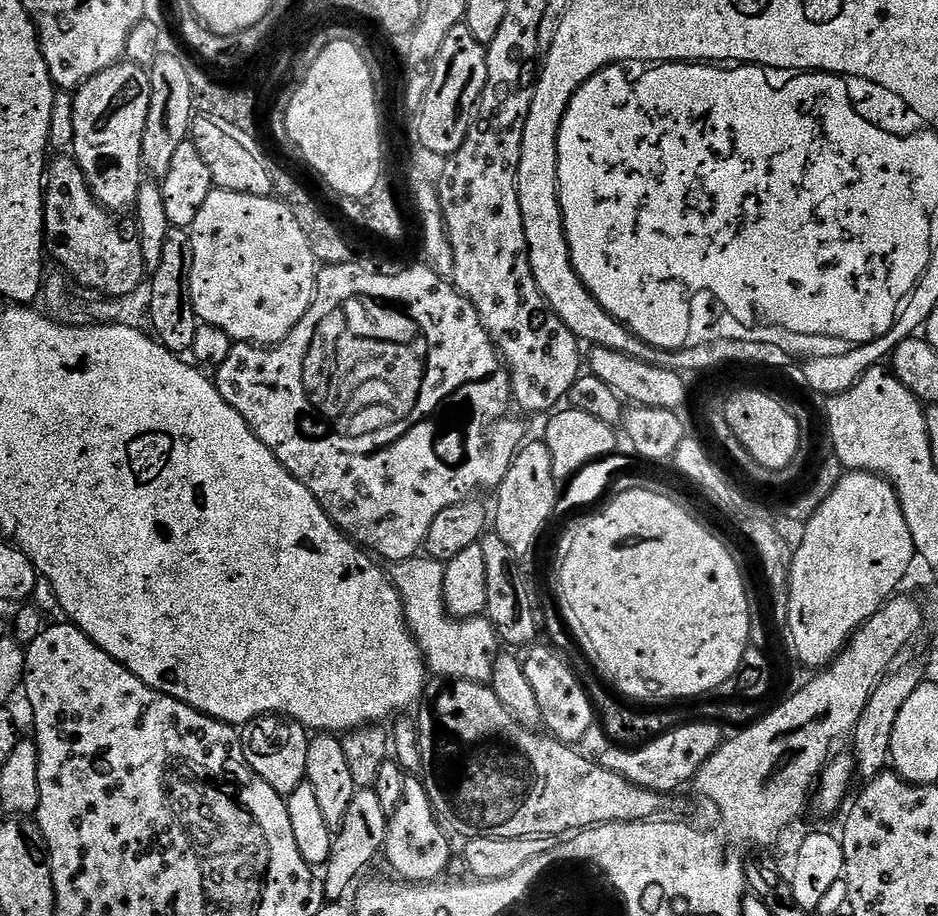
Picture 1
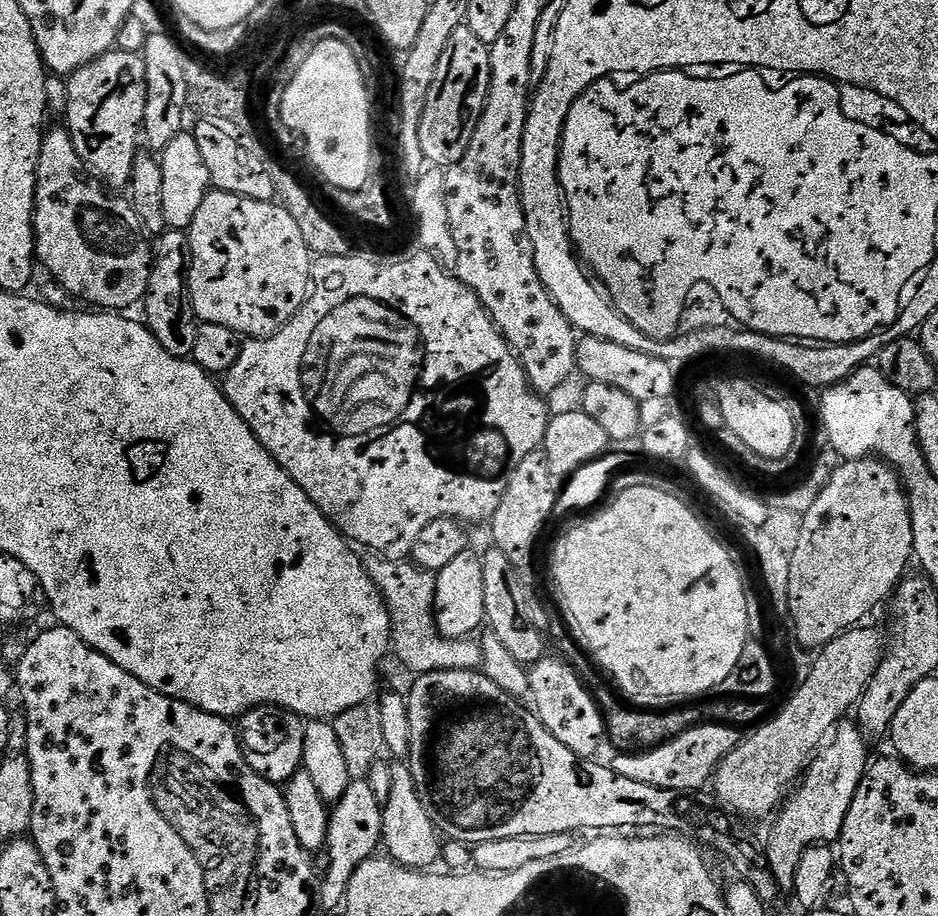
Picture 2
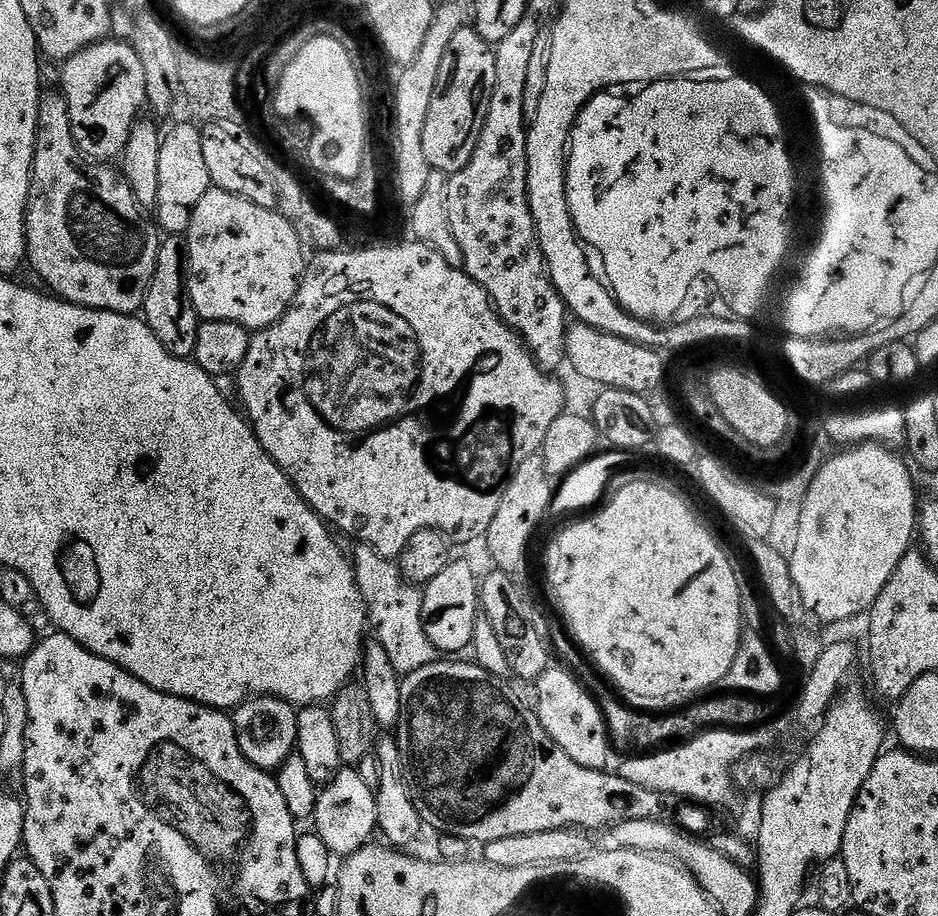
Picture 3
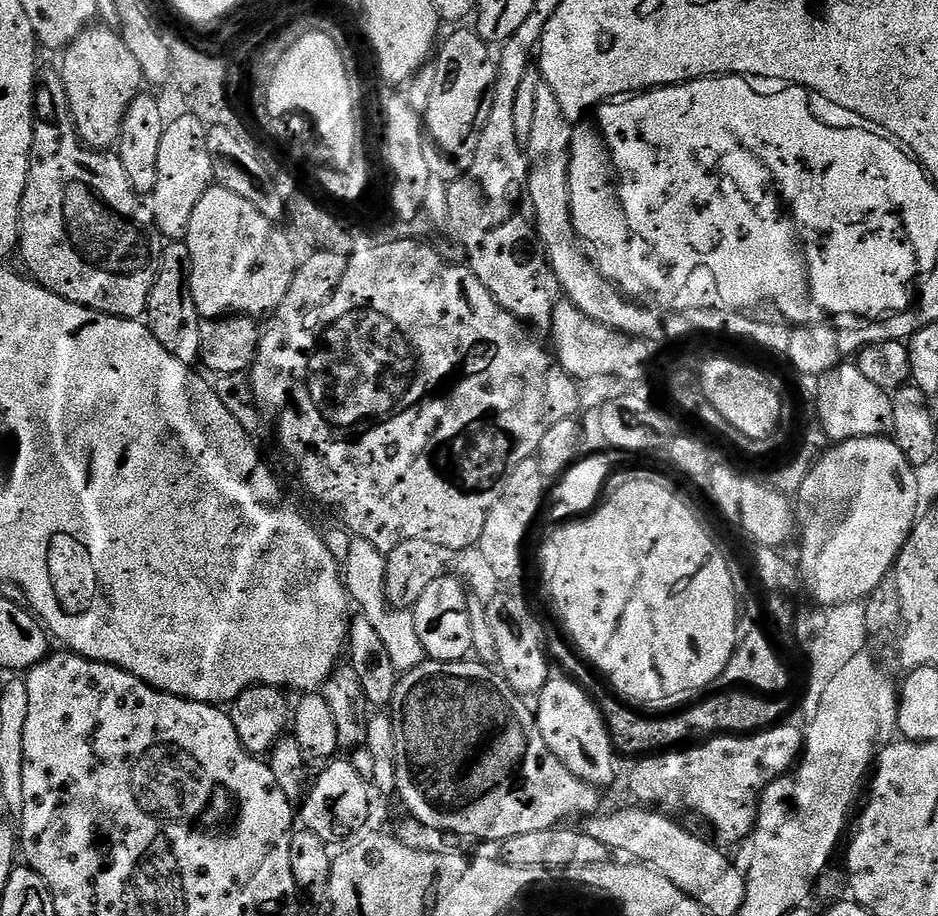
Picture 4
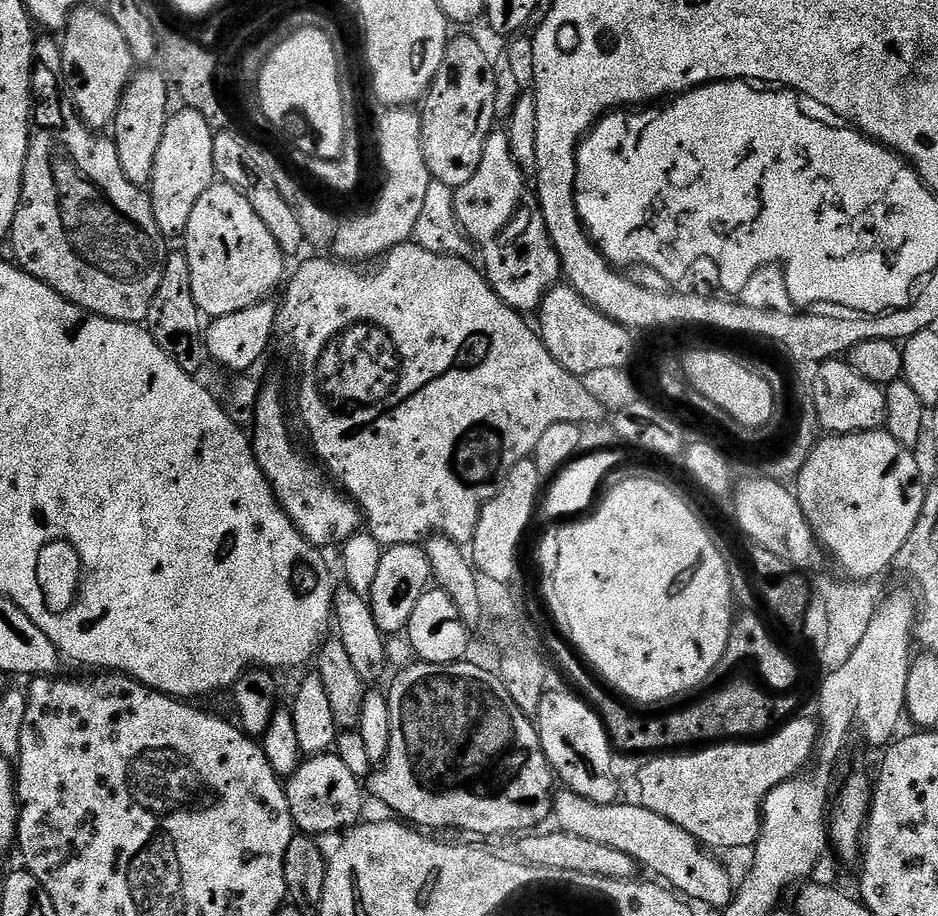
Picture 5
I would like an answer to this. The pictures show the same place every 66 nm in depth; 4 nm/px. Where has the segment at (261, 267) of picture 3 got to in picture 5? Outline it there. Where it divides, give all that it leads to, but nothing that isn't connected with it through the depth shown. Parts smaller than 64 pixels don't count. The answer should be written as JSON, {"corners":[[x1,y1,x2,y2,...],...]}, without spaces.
{"corners":[[211,184,206,194,198,198,182,243,182,250,190,262,194,302,205,317,215,318,246,310,246,306,269,299,273,295,271,292,276,287,279,289,285,279,286,257,278,242,274,242,274,234,270,234,262,218,254,214,254,206,250,206,250,202,229,184]]}

